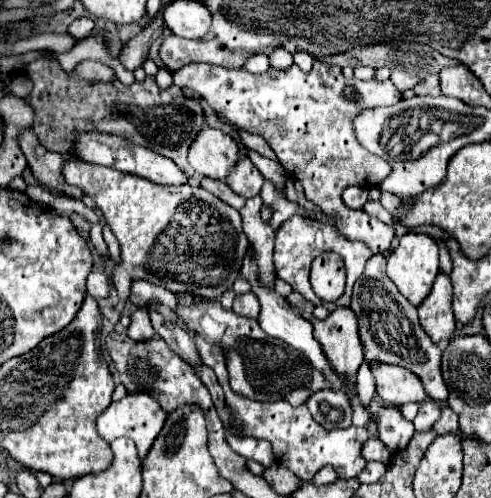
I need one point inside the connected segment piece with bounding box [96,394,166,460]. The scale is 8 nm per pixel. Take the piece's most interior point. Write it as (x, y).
(137, 417)

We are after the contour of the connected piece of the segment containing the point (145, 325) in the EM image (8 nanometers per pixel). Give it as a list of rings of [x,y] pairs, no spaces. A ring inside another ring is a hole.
[[[138,308],[132,316],[130,316],[130,328],[128,328],[128,336],[134,340],[150,340],[156,332],[150,324],[150,316],[146,308]]]

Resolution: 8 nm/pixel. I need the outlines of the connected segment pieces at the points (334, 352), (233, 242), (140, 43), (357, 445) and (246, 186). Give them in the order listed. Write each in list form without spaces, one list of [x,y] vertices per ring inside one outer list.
[[[350,308],[334,310],[326,320],[312,320],[314,338],[322,344],[332,370],[342,376],[346,388],[356,388],[356,372],[364,362],[364,350],[358,340],[358,322]]]
[[[74,156],[64,161],[62,174],[68,184],[82,188],[84,194],[96,202],[96,206],[102,210],[108,226],[112,228],[120,244],[122,260],[118,266],[114,266],[112,276],[110,276],[114,288],[118,290],[120,304],[128,300],[134,280],[146,280],[156,286],[166,286],[166,282],[170,280],[182,282],[182,284],[188,284],[188,292],[206,296],[212,300],[220,298],[226,290],[232,288],[242,268],[242,260],[246,256],[248,238],[242,230],[242,220],[240,220],[238,210],[214,198],[200,184],[178,184],[178,186],[152,184],[150,180],[142,180],[140,176],[122,174],[114,168],[80,162]]]
[[[162,10],[158,12],[158,16],[154,18],[154,22],[144,28],[136,38],[132,38],[128,44],[122,46],[122,52],[118,56],[120,64],[126,70],[136,70],[142,68],[144,62],[148,60],[148,52],[150,52],[150,44],[162,36],[162,28],[164,28],[164,20],[162,20]]]
[[[196,336],[196,344],[200,350],[202,362],[214,370],[226,394],[226,404],[230,404],[230,410],[234,412],[236,426],[244,432],[244,436],[268,440],[274,448],[276,460],[284,468],[292,470],[300,480],[312,480],[314,474],[326,464],[334,466],[340,478],[356,478],[362,472],[362,468],[366,466],[366,460],[362,458],[360,450],[362,450],[362,444],[370,438],[364,428],[350,426],[344,430],[326,430],[318,422],[314,422],[306,406],[294,408],[286,404],[284,400],[282,402],[256,402],[256,400],[248,400],[246,396],[236,396],[236,392],[232,392],[228,384],[228,372],[226,372],[226,360],[224,360],[222,348],[212,346],[198,336]]]
[[[250,158],[238,160],[238,164],[226,176],[226,184],[242,198],[250,198],[250,196],[260,194],[262,182],[264,182],[264,178],[262,178],[260,170],[250,162]]]

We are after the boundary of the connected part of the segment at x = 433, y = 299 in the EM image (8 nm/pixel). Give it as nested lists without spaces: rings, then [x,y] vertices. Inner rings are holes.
[[[438,276],[430,298],[418,306],[418,314],[422,328],[430,334],[434,344],[440,344],[446,336],[454,334],[456,318],[452,312],[452,282],[448,276]]]

